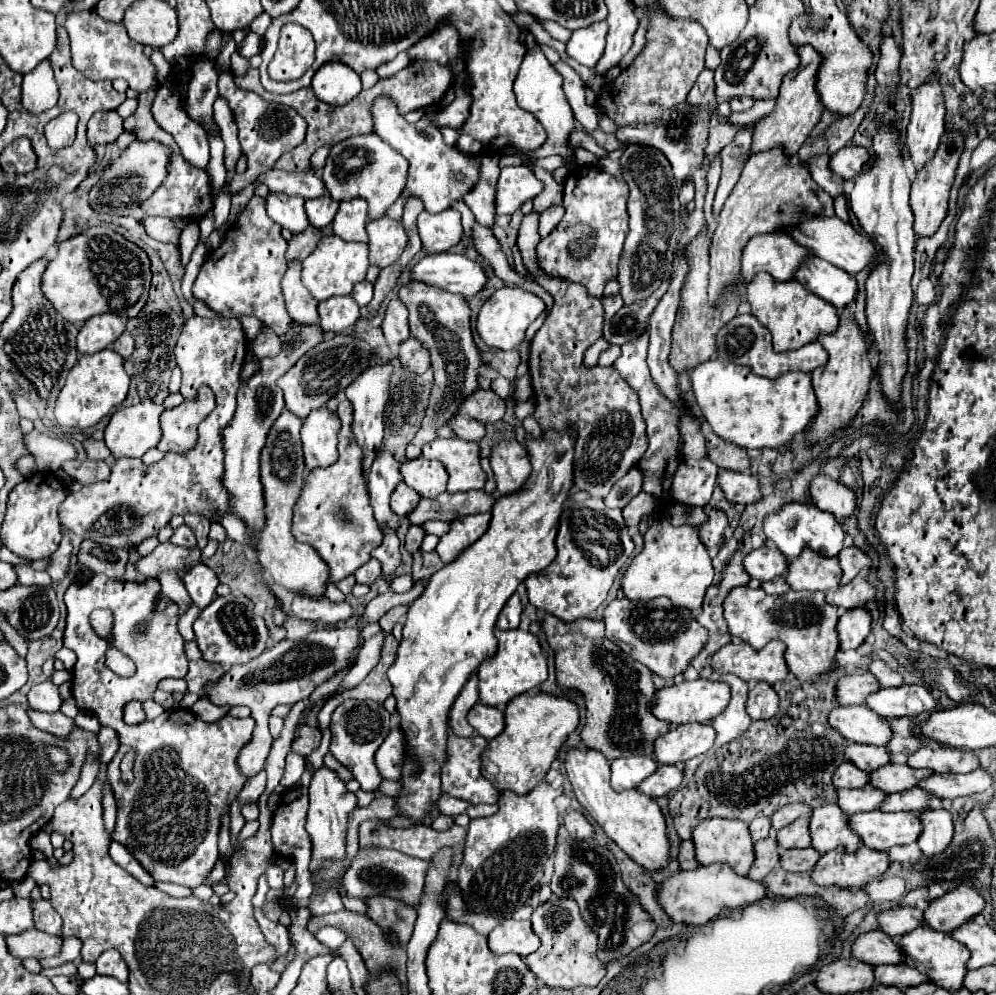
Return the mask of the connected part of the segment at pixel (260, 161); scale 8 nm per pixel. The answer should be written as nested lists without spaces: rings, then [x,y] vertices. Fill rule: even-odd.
[[[222,73],[218,77],[218,93],[230,103],[230,109],[234,111],[234,121],[238,125],[238,139],[242,145],[242,153],[248,157],[246,171],[242,175],[234,175],[232,179],[224,183],[224,191],[228,195],[234,195],[246,185],[254,183],[260,173],[268,171],[282,153],[294,149],[296,145],[304,141],[306,121],[304,117],[298,117],[298,113],[286,105],[264,101],[260,95],[236,87],[232,73]]]

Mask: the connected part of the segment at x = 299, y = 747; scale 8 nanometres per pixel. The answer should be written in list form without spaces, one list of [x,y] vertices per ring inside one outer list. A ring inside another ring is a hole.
[[[303,725],[295,730],[291,750],[305,757],[320,745],[321,738],[318,728]]]

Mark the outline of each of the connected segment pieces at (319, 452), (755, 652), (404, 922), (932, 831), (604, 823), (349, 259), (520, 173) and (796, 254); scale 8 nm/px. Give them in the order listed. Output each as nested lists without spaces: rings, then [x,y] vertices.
[[[326,407],[310,411],[302,425],[302,449],[308,469],[332,465],[338,459],[340,419]]]
[[[770,641],[762,649],[754,649],[748,643],[728,643],[712,655],[710,665],[716,673],[732,673],[746,683],[766,681],[774,685],[788,675],[784,653],[786,645],[782,641]]]
[[[368,899],[368,917],[378,927],[396,933],[400,945],[410,941],[416,923],[416,909],[394,899]]]
[[[928,809],[920,813],[922,819],[922,835],[918,837],[918,845],[926,857],[940,855],[946,851],[954,837],[952,815],[946,809]]]
[[[570,749],[566,757],[566,773],[580,805],[632,861],[648,871],[668,867],[670,839],[666,835],[666,817],[652,797],[640,791],[616,793],[610,787],[610,765],[606,757],[594,749]]]
[[[324,235],[316,249],[302,261],[302,281],[314,299],[324,301],[332,295],[348,295],[356,283],[364,281],[368,267],[370,263],[366,243],[346,243],[336,235]]]
[[[504,167],[498,179],[496,213],[506,215],[518,211],[528,199],[534,199],[544,191],[544,183],[532,173],[530,167]]]
[[[784,231],[754,235],[742,253],[742,275],[750,281],[756,273],[766,271],[774,279],[790,281],[810,257],[810,249],[794,243]]]

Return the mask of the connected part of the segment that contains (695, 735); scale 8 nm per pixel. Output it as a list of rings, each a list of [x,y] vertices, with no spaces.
[[[690,723],[672,727],[656,743],[656,759],[666,765],[684,763],[692,757],[704,755],[716,741],[716,731],[710,723]]]

